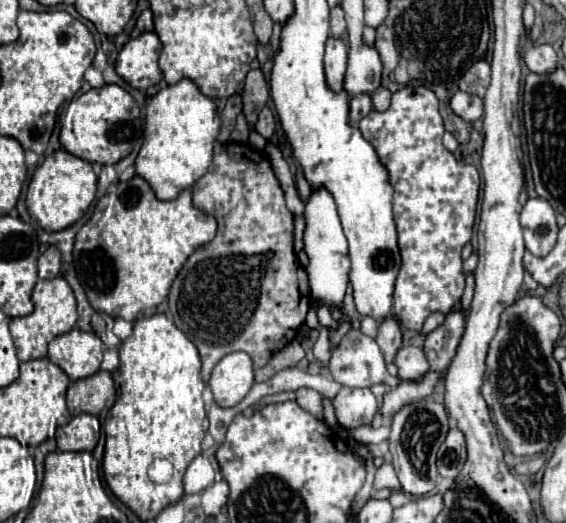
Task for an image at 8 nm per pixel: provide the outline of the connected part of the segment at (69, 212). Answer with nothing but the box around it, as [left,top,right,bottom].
[26,149,98,231]

